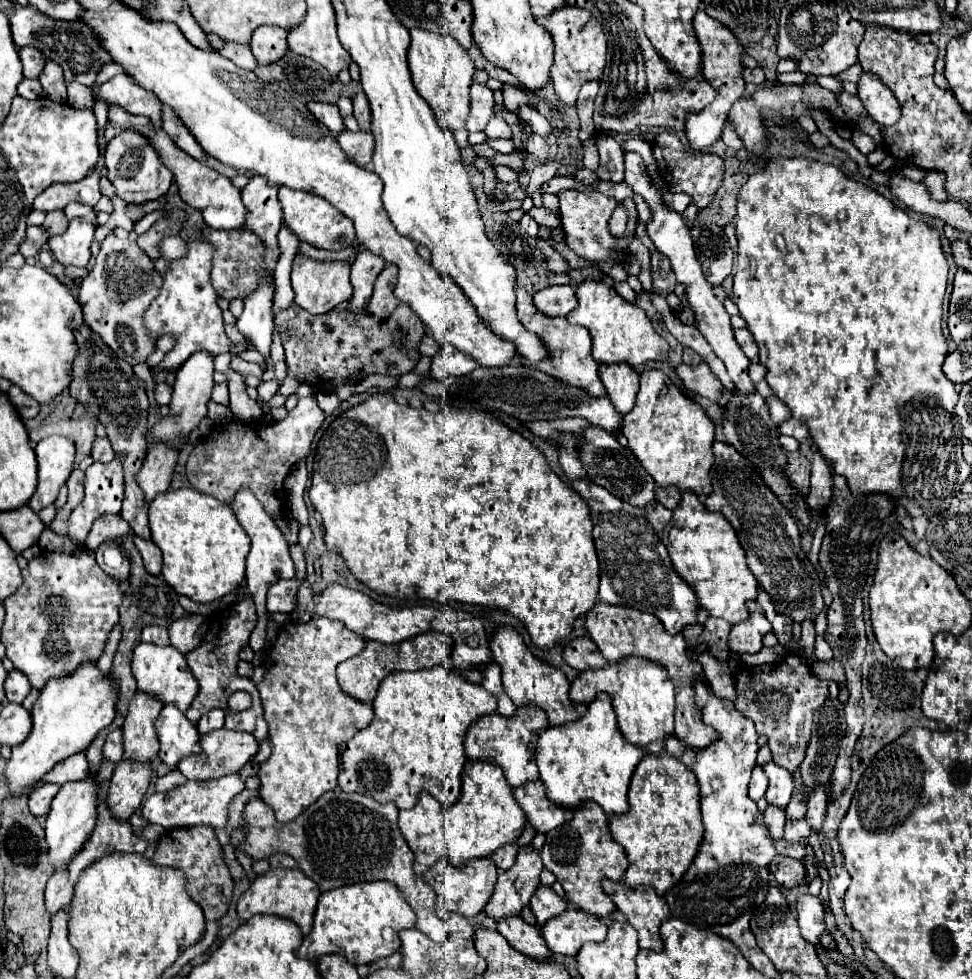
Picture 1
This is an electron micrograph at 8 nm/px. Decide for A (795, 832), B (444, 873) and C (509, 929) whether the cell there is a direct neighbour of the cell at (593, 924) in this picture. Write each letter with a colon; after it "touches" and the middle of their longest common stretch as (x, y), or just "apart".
A: apart
B: apart
C: touches (544, 940)

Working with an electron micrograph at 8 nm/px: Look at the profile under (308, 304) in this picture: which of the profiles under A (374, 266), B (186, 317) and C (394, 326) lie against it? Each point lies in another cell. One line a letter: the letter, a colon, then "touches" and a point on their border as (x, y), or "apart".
A: touches (351, 283)
B: apart
C: touches (310, 311)

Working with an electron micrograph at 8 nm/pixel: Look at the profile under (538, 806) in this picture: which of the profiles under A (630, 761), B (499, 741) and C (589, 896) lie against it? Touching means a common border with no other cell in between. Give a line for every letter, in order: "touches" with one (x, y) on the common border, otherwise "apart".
A: touches (550, 799)
B: touches (525, 783)
C: touches (561, 824)

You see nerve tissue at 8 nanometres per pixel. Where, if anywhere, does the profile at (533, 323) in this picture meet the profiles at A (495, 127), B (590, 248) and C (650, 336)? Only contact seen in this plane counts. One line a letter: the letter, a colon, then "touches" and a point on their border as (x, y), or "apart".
A: apart
B: apart
C: touches (589, 335)

